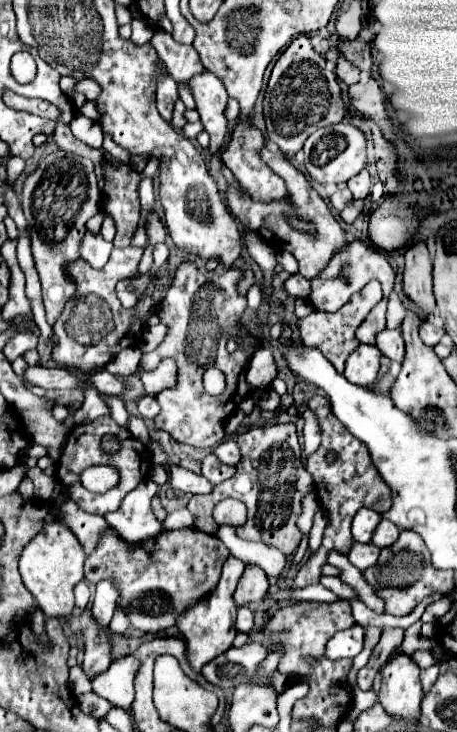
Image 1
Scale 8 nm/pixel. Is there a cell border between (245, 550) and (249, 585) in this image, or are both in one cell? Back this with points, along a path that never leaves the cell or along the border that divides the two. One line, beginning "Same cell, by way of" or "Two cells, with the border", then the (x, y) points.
Two cells, with the border (246, 566), (256, 565), (257, 567), (260, 567), (268, 575), (268, 578), (272, 580)

